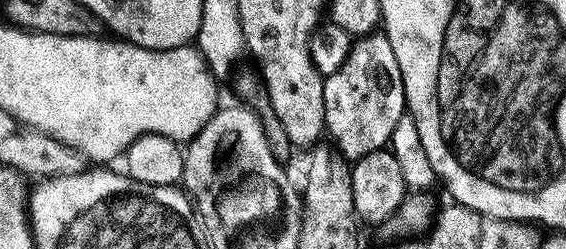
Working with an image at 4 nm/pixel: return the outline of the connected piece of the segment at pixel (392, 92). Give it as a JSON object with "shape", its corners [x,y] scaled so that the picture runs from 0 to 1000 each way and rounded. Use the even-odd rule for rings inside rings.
{"shape":[[[636,137],[618,177],[602,269],[571,321],[574,518],[592,550],[588,566],[599,618],[615,647],[678,602],[719,426],[701,213],[694,213],[694,181],[687,181],[682,137],[663,137]]]}

